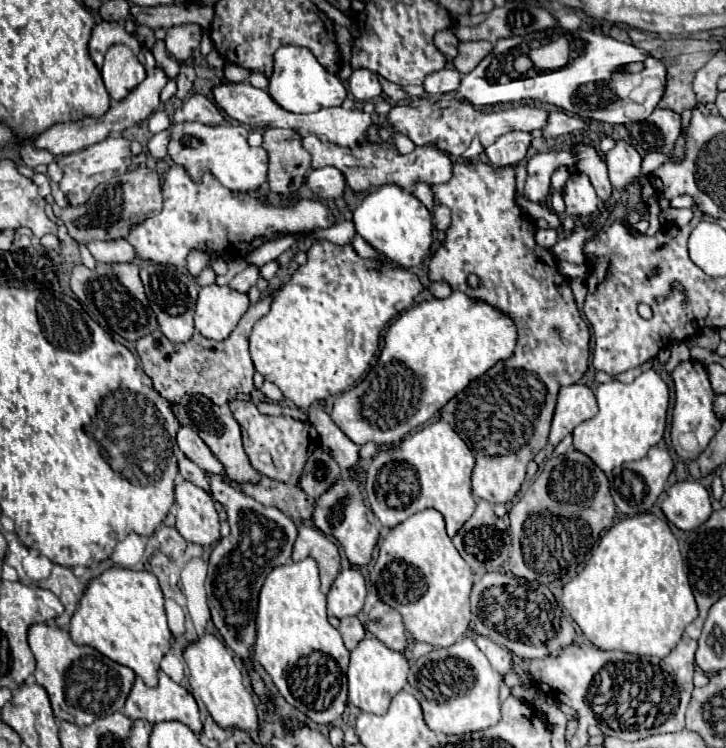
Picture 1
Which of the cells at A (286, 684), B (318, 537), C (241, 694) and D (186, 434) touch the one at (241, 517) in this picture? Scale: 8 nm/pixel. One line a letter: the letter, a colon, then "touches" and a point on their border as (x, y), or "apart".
A: touches (257, 600)
B: touches (294, 542)
C: touches (231, 651)
D: touches (216, 472)

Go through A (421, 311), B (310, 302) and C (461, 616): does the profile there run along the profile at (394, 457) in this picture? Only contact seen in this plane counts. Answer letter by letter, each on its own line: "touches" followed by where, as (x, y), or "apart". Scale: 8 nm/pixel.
A: touches (409, 433)
B: apart
C: touches (419, 512)

